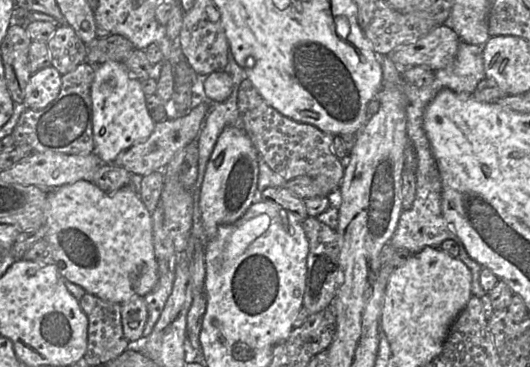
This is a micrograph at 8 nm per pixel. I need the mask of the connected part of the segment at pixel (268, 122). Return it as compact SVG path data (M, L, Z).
M245 78L238 87L237 106L241 128L269 168L286 181L309 176L321 189L321 196L336 193L342 182L345 163L332 151L333 136L317 127L294 121L266 104L253 84Z

